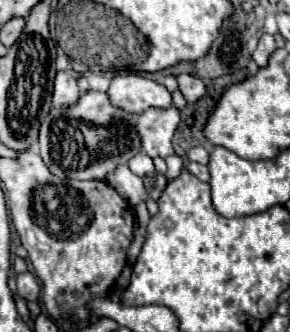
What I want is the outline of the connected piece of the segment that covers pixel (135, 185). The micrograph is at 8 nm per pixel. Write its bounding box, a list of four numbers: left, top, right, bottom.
[104,165,158,205]

